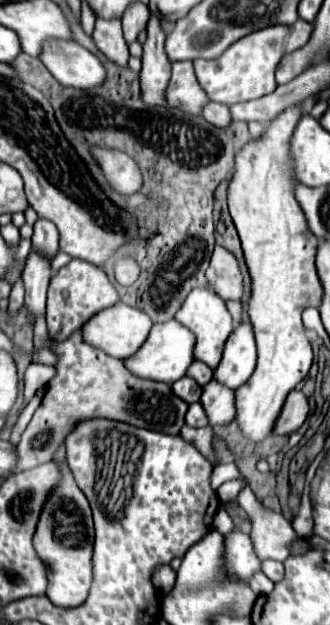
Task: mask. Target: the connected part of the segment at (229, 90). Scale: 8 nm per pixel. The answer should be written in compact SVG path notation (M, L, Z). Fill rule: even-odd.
M298 19L292 25L268 25L264 29L252 31L232 43L220 57L204 61L204 59L194 59L194 71L198 77L200 87L206 91L210 101L222 103L222 105L234 105L238 101L250 101L258 99L266 93L272 93L276 89L274 81L274 69L278 61L296 49L302 49L310 37L312 37L314 25Z

